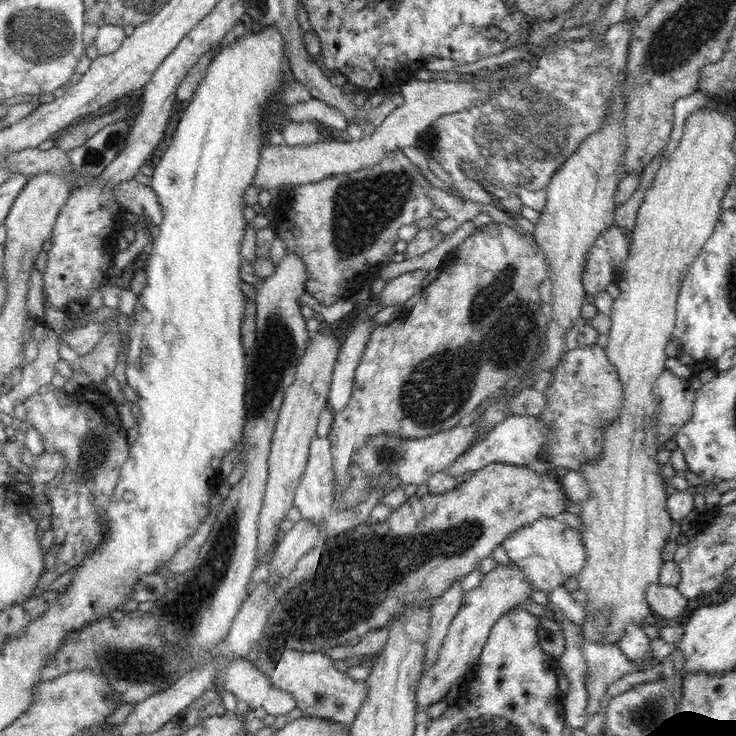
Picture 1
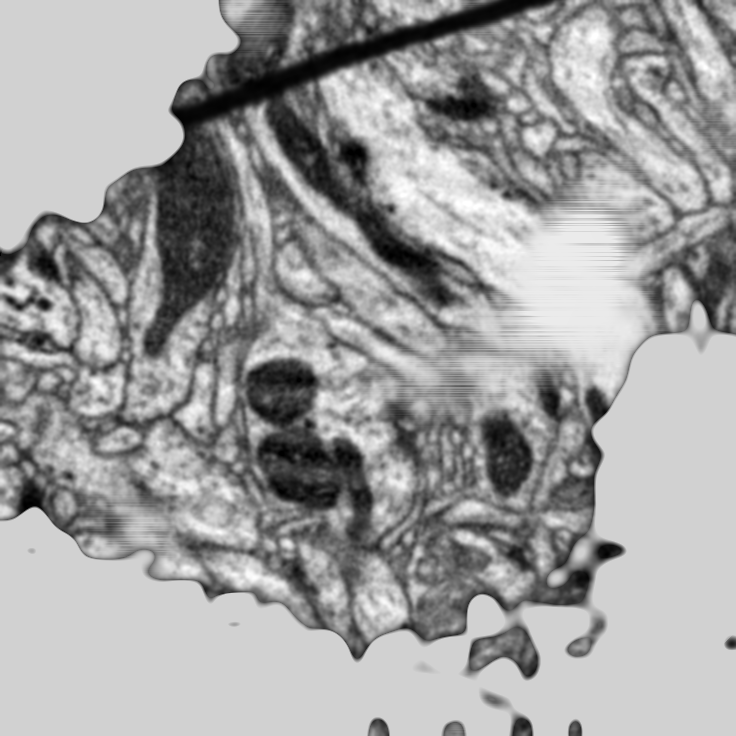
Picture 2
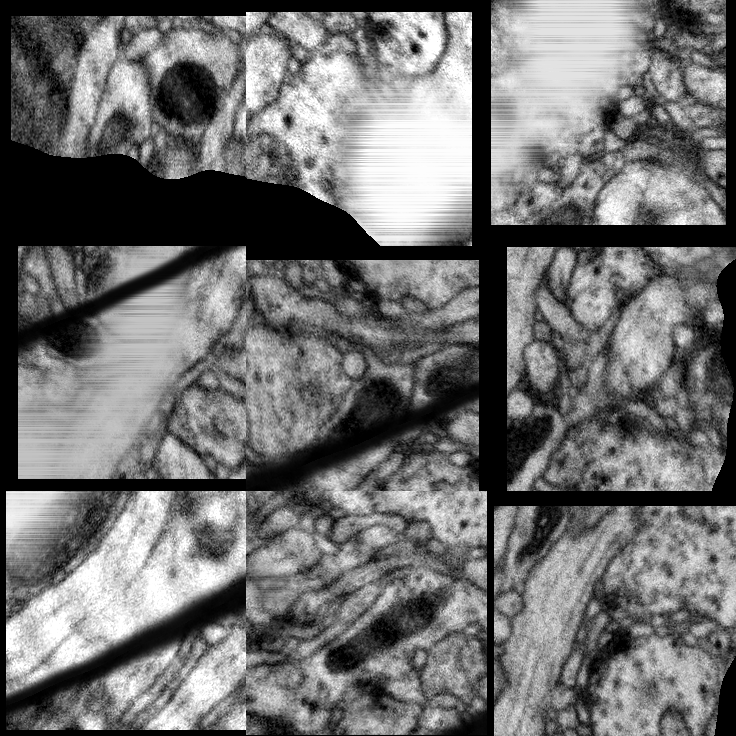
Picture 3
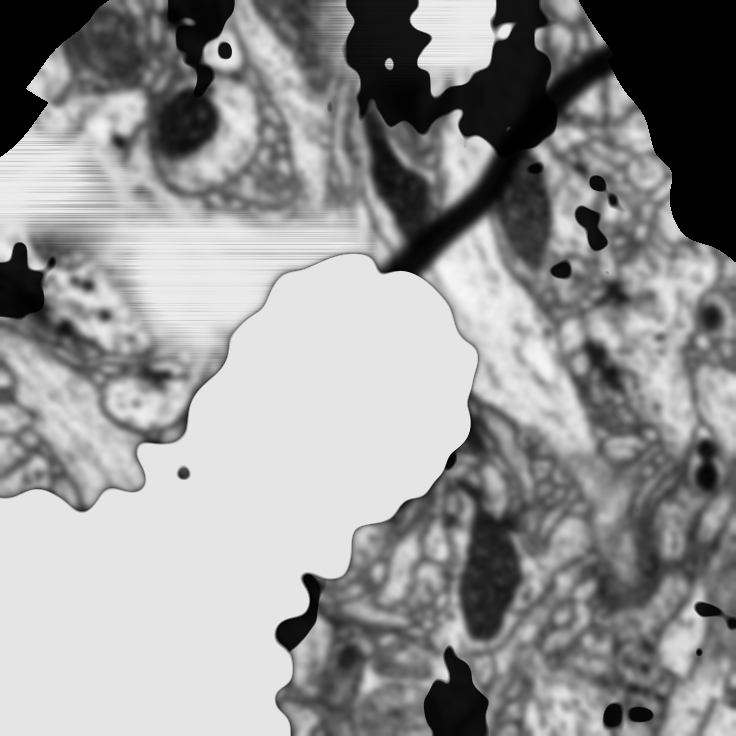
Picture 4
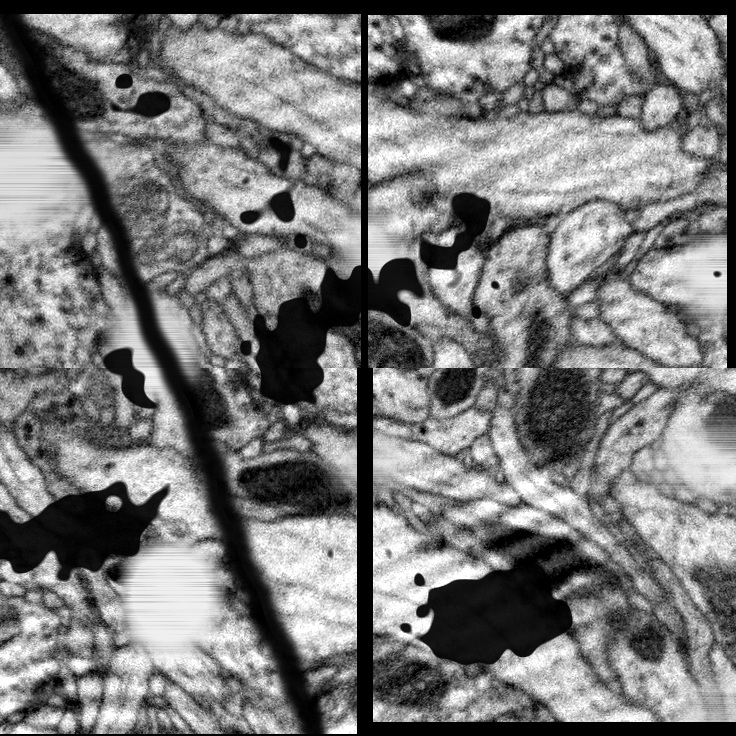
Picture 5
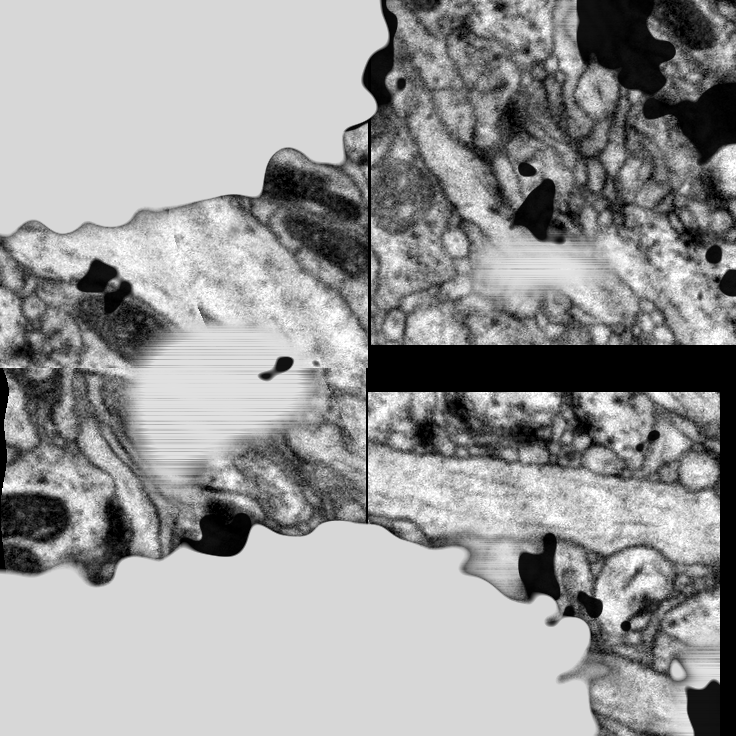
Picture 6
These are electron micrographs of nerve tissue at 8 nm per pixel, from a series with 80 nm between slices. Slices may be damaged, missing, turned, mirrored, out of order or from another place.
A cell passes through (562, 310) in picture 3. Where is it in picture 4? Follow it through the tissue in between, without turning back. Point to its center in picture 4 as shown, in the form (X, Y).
(5, 451)

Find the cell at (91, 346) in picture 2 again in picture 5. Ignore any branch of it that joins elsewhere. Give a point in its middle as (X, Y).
(642, 323)

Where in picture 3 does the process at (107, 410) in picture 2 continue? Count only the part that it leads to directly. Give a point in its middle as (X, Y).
(410, 23)

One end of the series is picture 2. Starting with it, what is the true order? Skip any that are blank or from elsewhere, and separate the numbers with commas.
2, 1, 5, 4, 6, 3

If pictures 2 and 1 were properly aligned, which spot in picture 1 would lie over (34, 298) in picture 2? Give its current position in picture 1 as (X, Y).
(509, 675)

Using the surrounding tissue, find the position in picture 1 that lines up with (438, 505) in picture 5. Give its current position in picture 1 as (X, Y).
(251, 486)

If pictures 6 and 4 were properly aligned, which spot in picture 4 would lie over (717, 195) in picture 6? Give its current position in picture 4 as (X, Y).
(568, 384)

